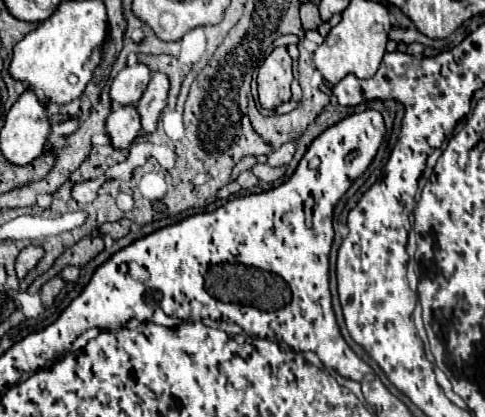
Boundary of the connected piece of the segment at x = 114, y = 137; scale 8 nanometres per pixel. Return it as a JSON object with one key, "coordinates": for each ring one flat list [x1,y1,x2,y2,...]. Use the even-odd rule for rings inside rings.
{"coordinates":[[115,106,107,118,107,134,115,148,129,148,141,134,141,116,135,106]]}

